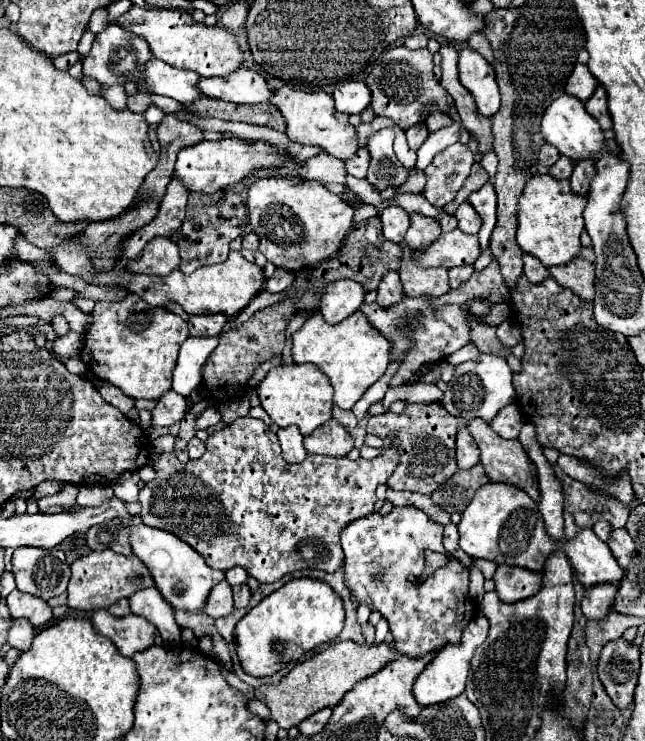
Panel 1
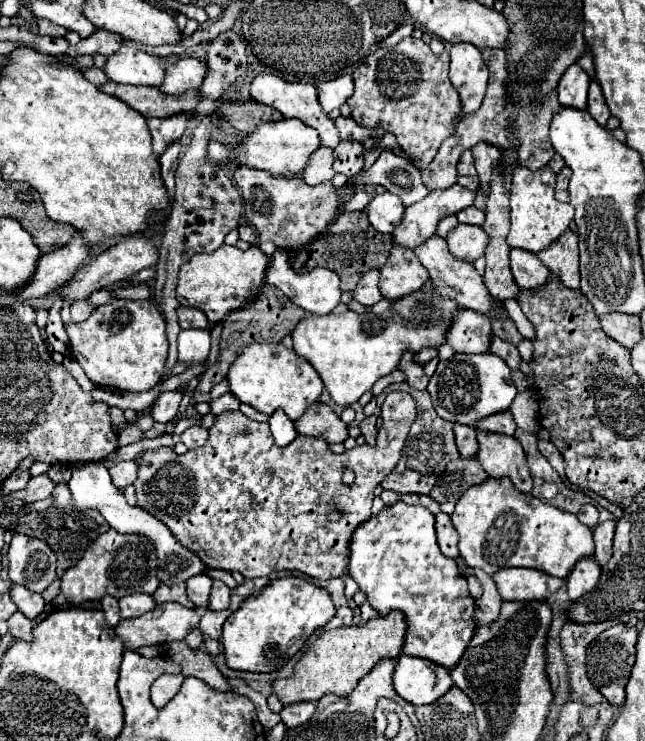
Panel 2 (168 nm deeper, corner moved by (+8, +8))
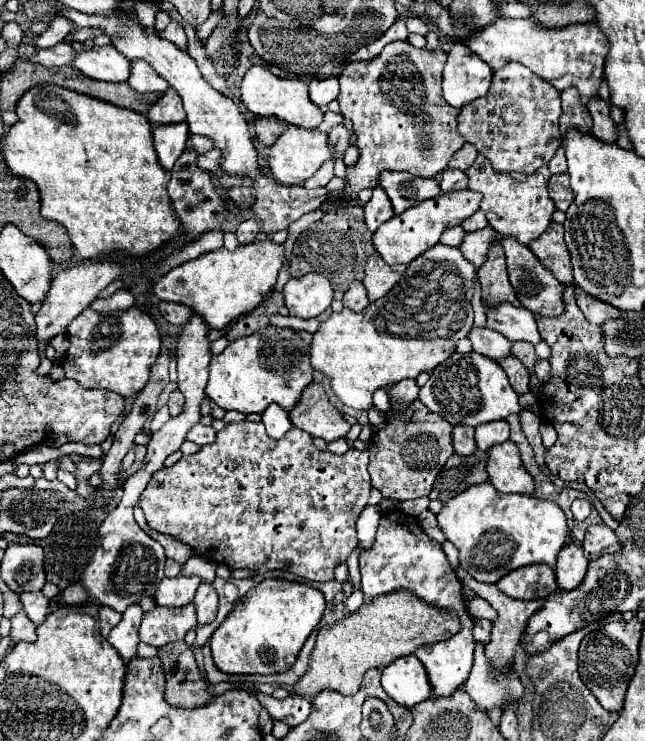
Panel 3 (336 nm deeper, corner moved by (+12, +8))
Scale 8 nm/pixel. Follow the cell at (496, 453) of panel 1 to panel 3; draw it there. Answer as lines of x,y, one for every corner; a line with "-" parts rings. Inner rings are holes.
514,442
496,444
490,448
488,458
488,474
490,482
500,492
516,492
516,494
532,494
536,490
534,478
526,472
518,446

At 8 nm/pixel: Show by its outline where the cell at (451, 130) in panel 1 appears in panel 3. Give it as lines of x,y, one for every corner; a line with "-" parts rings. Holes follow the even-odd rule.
454,44
444,68
444,100
454,108
462,108
468,102
488,94
492,82
492,68
480,60
466,44

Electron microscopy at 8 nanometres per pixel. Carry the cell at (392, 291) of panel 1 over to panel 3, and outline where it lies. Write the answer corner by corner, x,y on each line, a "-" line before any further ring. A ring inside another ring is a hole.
352,282
350,288
344,292
344,298
342,298
342,304
346,308
350,308
352,312
360,312
364,310
370,302
368,302
368,296
364,296
364,284
360,282

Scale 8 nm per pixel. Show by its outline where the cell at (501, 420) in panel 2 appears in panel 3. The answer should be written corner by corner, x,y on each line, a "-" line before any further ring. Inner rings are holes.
506,420
488,422
476,428
476,444
480,450
490,450
492,446
506,442
508,434
510,434
510,426

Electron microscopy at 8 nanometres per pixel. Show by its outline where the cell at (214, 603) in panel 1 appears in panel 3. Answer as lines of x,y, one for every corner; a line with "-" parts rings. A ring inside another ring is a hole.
176,576
164,578
154,592
156,606
184,606
194,600
196,588
202,580
198,576

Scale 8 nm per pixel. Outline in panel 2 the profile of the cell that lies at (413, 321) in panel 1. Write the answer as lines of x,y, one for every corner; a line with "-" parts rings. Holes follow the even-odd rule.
460,308
448,326
444,344
452,346
458,354
476,354
488,350
488,336
492,336
488,316

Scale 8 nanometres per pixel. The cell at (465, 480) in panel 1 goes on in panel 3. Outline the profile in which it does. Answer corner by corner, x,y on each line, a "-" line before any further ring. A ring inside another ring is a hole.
476,450
472,456
452,454
452,458
448,458
444,468
436,476
434,490
430,492
430,500
446,502
456,494
464,492
470,484
486,482
488,480
486,460
488,460
488,452
482,450

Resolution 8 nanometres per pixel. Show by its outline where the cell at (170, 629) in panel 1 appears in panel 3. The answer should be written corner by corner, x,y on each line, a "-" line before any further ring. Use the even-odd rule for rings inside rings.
128,606
126,612
122,614
122,622
112,628
108,642
110,646
126,660
126,664
136,658
136,648
138,648
138,628
142,620
142,610
140,606

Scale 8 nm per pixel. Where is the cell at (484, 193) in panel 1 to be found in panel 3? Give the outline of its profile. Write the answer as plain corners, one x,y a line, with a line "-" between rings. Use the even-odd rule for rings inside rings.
446,168
442,174
440,174
440,188
444,192
454,192
454,190
464,190
468,186
466,182
466,174
462,170
452,170
452,168

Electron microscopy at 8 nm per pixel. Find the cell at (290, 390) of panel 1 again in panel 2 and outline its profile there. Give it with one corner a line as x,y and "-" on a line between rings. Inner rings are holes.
250,344
244,348
244,352
236,358
232,368
228,370
228,382
230,392
244,404
250,404
262,414
274,414
278,408
282,408
292,422
296,422
308,406
312,406
322,390
324,384
318,376
318,372
300,358
292,348
278,344

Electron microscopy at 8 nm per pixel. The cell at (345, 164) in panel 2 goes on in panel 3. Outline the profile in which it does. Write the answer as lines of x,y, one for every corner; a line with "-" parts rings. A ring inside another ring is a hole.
344,124
334,126
334,128
328,132
328,136
330,136
330,140
336,144
336,148
338,148
336,152
338,152
338,154
344,154
346,148
348,148
348,138
350,138
346,126
344,126

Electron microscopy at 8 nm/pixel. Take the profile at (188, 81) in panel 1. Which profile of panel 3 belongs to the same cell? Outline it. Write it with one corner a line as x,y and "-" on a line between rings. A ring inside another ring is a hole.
112,44
94,46
92,50
76,52
72,60
74,70
92,80
102,80
102,82
126,82
128,64
130,60
122,52
112,48

